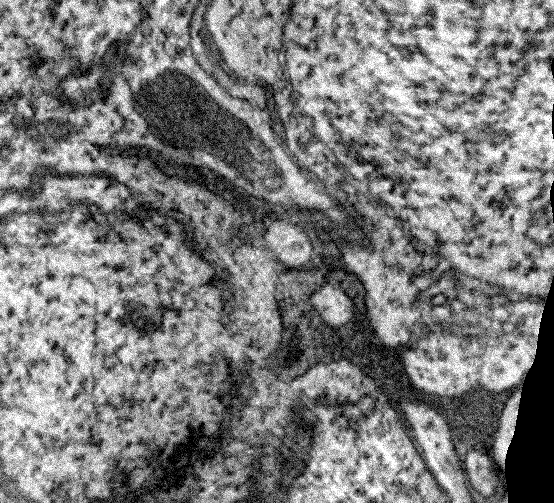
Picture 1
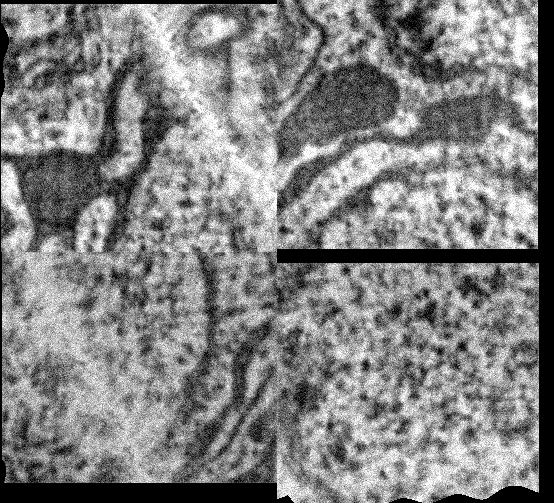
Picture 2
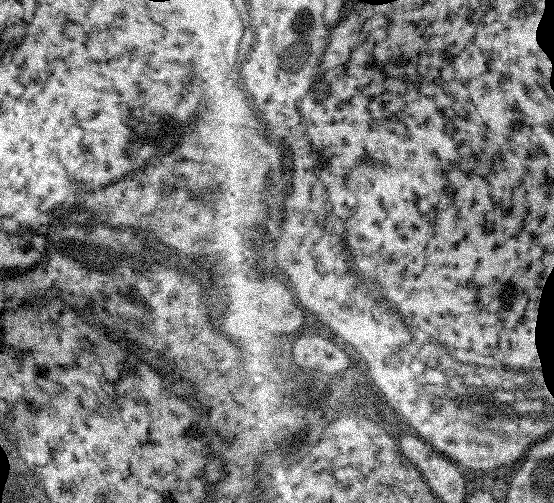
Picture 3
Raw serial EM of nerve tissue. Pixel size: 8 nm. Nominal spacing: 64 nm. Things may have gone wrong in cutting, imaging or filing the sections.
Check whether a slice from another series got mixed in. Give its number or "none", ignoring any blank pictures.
none

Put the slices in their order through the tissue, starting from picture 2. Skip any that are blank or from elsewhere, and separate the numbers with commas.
2, 1, 3

